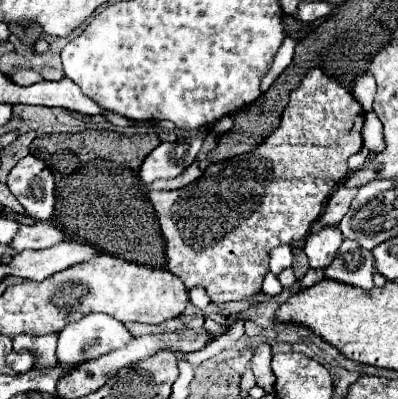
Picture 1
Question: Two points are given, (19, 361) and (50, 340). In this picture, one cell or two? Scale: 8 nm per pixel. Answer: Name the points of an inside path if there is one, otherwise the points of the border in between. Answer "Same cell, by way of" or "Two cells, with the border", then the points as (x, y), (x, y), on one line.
Two cells, with the border (14, 350), (20, 351), (26, 349), (27, 351), (33, 352), (33, 355), (37, 355), (37, 362), (35, 367)

